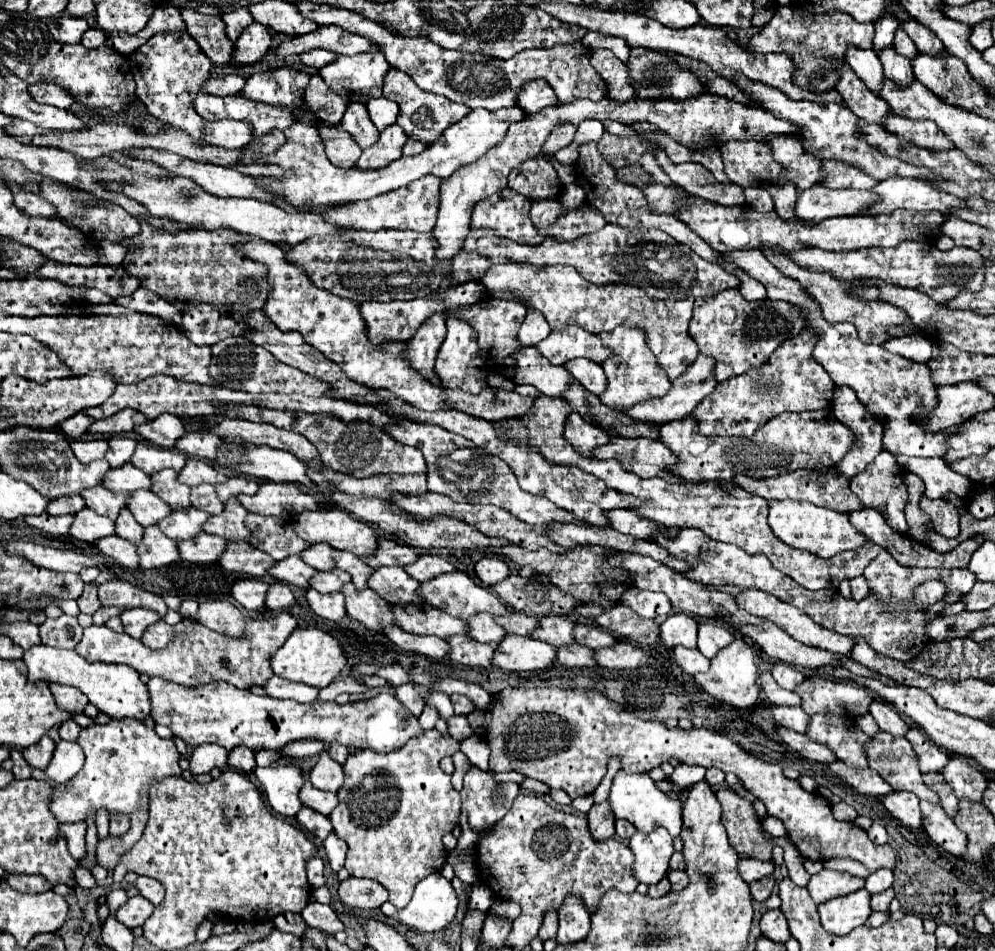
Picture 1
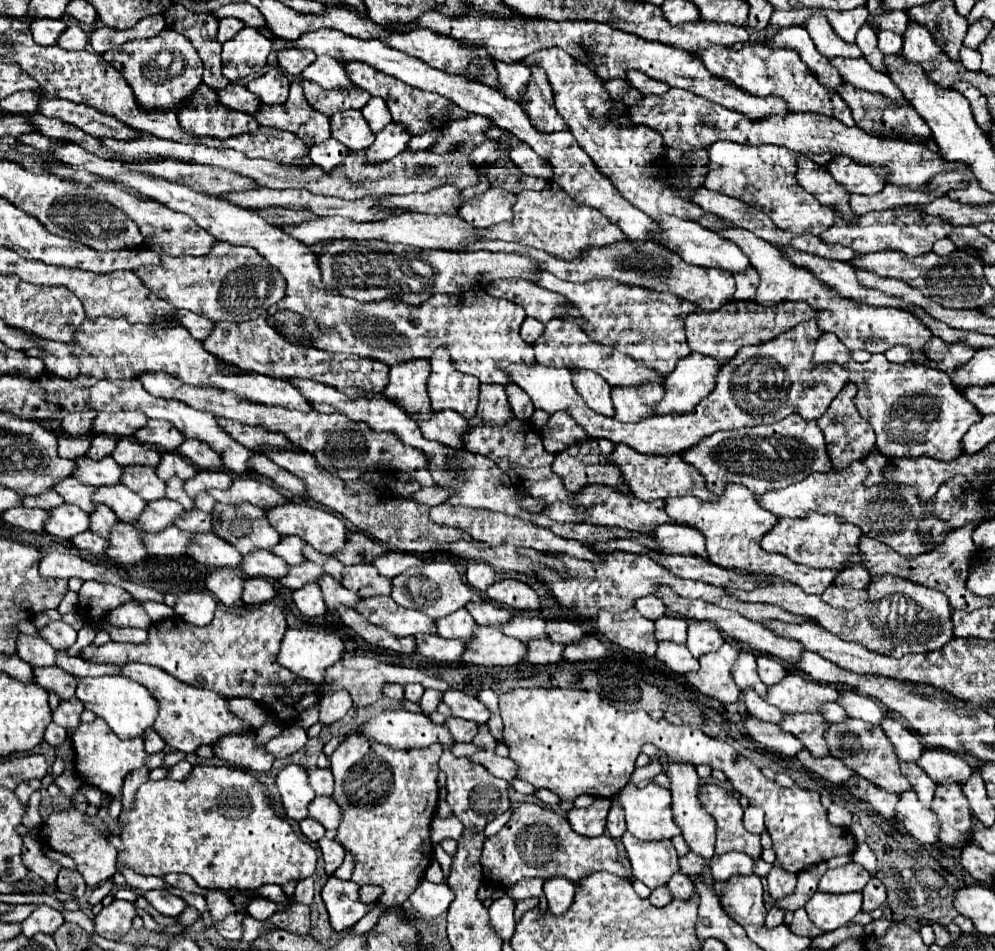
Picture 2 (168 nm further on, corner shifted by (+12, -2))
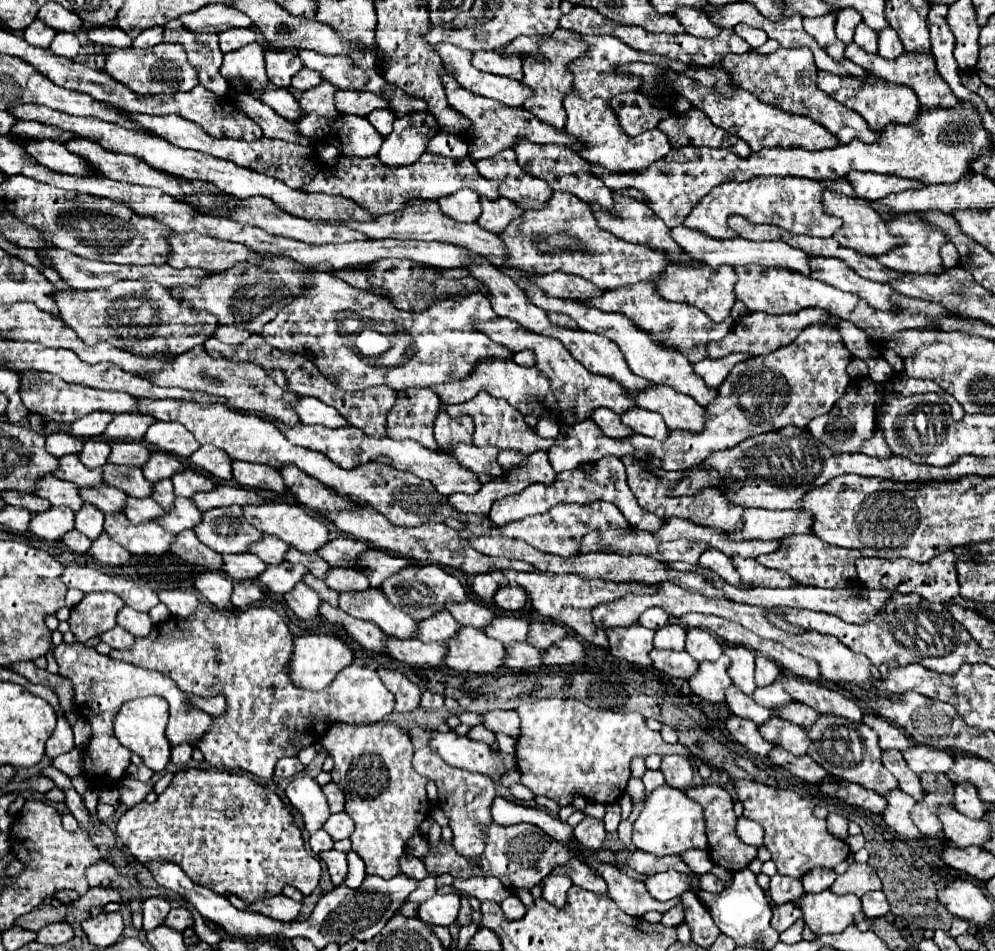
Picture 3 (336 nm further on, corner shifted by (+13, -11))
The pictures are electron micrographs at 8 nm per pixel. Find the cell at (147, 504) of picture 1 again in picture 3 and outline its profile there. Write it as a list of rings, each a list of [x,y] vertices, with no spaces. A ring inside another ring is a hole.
[[[99,486],[95,490],[79,490],[79,494],[83,502],[97,506],[103,514],[119,514],[123,512],[127,502],[127,494],[111,486]]]

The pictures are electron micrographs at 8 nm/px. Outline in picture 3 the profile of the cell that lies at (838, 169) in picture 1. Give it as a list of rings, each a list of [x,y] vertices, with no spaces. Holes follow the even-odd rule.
[[[851,170],[845,178],[853,186],[855,196],[865,200],[865,202],[877,202],[877,200],[885,198],[885,194],[903,192],[903,190],[909,190],[909,188],[923,186],[921,182],[913,182],[911,178],[889,176],[889,174],[873,174],[873,172],[857,172],[857,170]]]

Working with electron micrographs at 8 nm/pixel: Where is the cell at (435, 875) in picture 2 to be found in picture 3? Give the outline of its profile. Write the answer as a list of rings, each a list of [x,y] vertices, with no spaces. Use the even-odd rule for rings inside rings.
[[[473,876],[473,878],[467,878],[467,880],[455,878],[451,886],[459,892],[467,892],[473,898],[479,898],[481,902],[483,900],[493,900],[493,902],[501,904],[511,894],[497,878],[491,878],[491,876],[489,878],[475,878]]]

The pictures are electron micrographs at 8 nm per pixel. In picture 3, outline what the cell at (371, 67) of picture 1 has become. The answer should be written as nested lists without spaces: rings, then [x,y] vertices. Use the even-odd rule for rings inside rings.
[[[305,68],[305,70],[301,70],[301,74],[297,74],[297,78],[293,78],[291,86],[299,88],[299,90],[311,90],[311,88],[319,86],[321,82],[323,82],[323,76],[317,74],[317,70]]]

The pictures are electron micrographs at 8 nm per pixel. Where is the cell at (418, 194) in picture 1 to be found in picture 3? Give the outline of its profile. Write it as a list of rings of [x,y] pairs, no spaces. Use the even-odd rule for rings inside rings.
[[[463,188],[457,190],[455,194],[443,196],[437,200],[441,212],[449,218],[453,218],[455,222],[475,222],[477,214],[481,214],[481,206],[479,206],[479,194]]]

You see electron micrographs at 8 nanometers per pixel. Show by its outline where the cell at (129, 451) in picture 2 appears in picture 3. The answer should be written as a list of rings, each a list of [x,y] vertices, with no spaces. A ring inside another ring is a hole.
[[[115,442],[111,444],[111,464],[125,464],[125,466],[139,466],[143,468],[149,460],[151,450],[143,442]]]

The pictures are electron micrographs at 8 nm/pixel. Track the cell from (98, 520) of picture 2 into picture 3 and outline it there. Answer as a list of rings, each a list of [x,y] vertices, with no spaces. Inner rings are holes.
[[[83,504],[83,508],[75,514],[75,528],[89,536],[91,540],[97,540],[99,534],[103,532],[103,514],[95,506]]]

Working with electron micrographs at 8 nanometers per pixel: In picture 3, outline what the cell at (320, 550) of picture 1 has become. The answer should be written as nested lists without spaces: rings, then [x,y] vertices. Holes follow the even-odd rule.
[[[265,536],[261,542],[257,542],[257,546],[253,546],[255,556],[259,556],[265,564],[281,564],[285,562],[285,554],[289,550],[289,544],[273,538],[273,536]]]

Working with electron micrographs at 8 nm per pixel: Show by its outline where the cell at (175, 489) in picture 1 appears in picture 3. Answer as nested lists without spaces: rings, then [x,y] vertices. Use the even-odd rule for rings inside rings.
[[[105,464],[105,484],[123,490],[127,496],[133,498],[147,498],[153,492],[153,484],[149,484],[143,476],[141,468],[135,466],[115,466]]]

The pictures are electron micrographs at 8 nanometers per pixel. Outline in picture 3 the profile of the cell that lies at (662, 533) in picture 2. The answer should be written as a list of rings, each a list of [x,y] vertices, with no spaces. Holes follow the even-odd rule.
[[[707,548],[701,558],[699,558],[699,564],[703,568],[711,568],[719,578],[723,578],[727,584],[733,584],[733,586],[743,586],[739,582],[739,574],[735,572],[733,564],[731,564],[731,558],[721,554],[719,550],[713,550],[713,548]]]

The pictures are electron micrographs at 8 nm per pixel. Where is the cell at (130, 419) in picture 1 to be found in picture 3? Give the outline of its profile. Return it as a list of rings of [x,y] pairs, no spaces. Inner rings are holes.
[[[113,414],[103,438],[109,442],[137,442],[153,422],[155,418],[147,414]]]

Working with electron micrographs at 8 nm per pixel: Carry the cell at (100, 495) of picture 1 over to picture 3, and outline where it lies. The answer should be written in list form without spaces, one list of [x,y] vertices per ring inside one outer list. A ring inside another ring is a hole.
[[[53,474],[41,478],[41,486],[37,486],[37,496],[47,498],[53,506],[69,506],[73,512],[79,512],[83,506],[79,488],[73,486],[73,482],[55,478]]]

